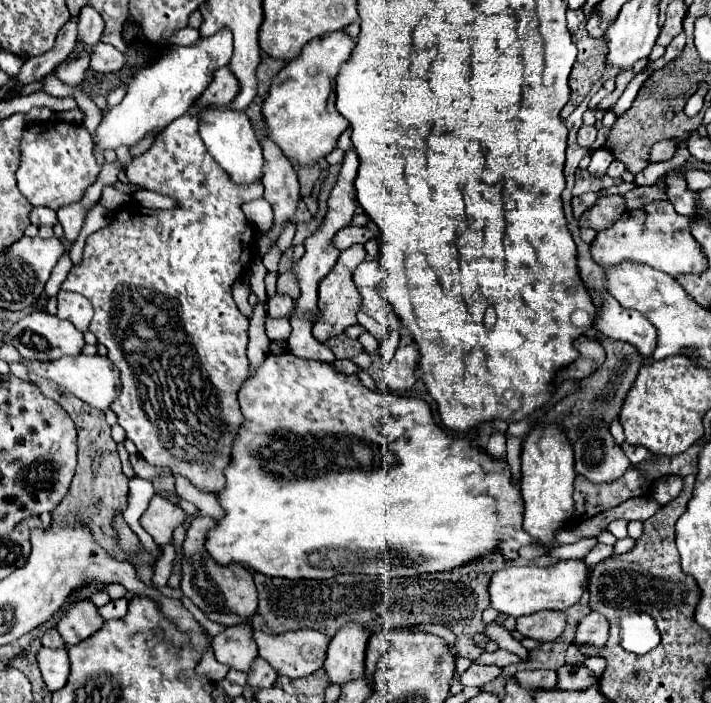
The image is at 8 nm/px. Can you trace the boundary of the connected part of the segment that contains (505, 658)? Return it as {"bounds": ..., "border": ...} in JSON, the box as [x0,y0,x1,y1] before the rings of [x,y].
{"bounds":[474,650,522,666],"border":[[[496,650],[496,652],[484,652],[482,656],[478,656],[478,660],[474,660],[476,664],[494,664],[494,666],[508,666],[508,664],[516,664],[522,662],[522,658],[518,658],[516,654],[508,652],[508,650]]]}

